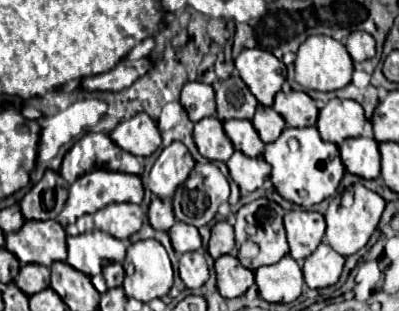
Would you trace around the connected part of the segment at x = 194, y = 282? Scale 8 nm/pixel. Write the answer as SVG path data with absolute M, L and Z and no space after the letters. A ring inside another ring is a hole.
M199 251L183 253L179 259L179 275L189 289L199 289L209 279L205 255L201 255Z

